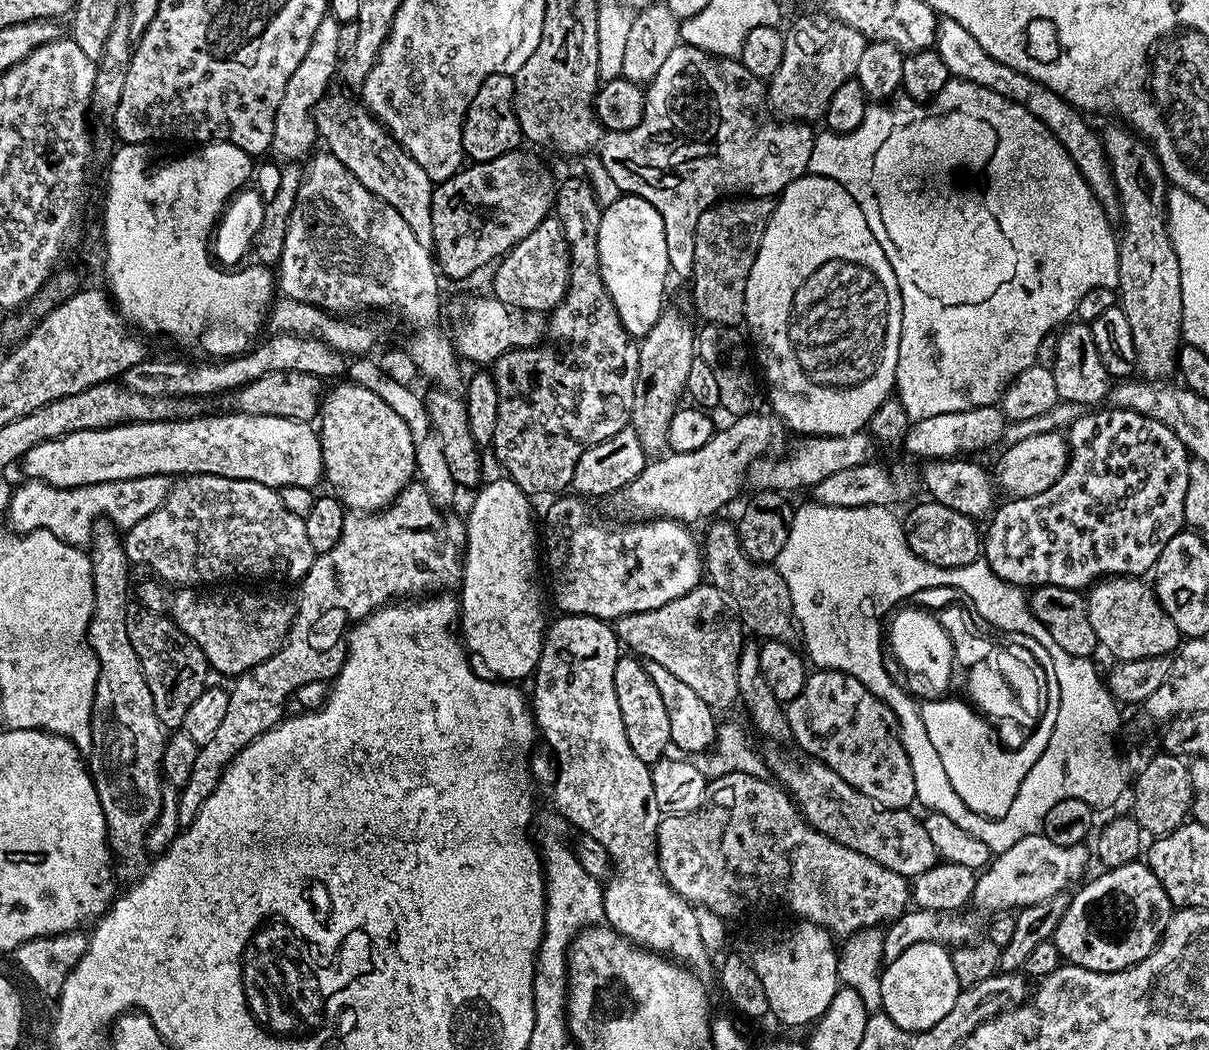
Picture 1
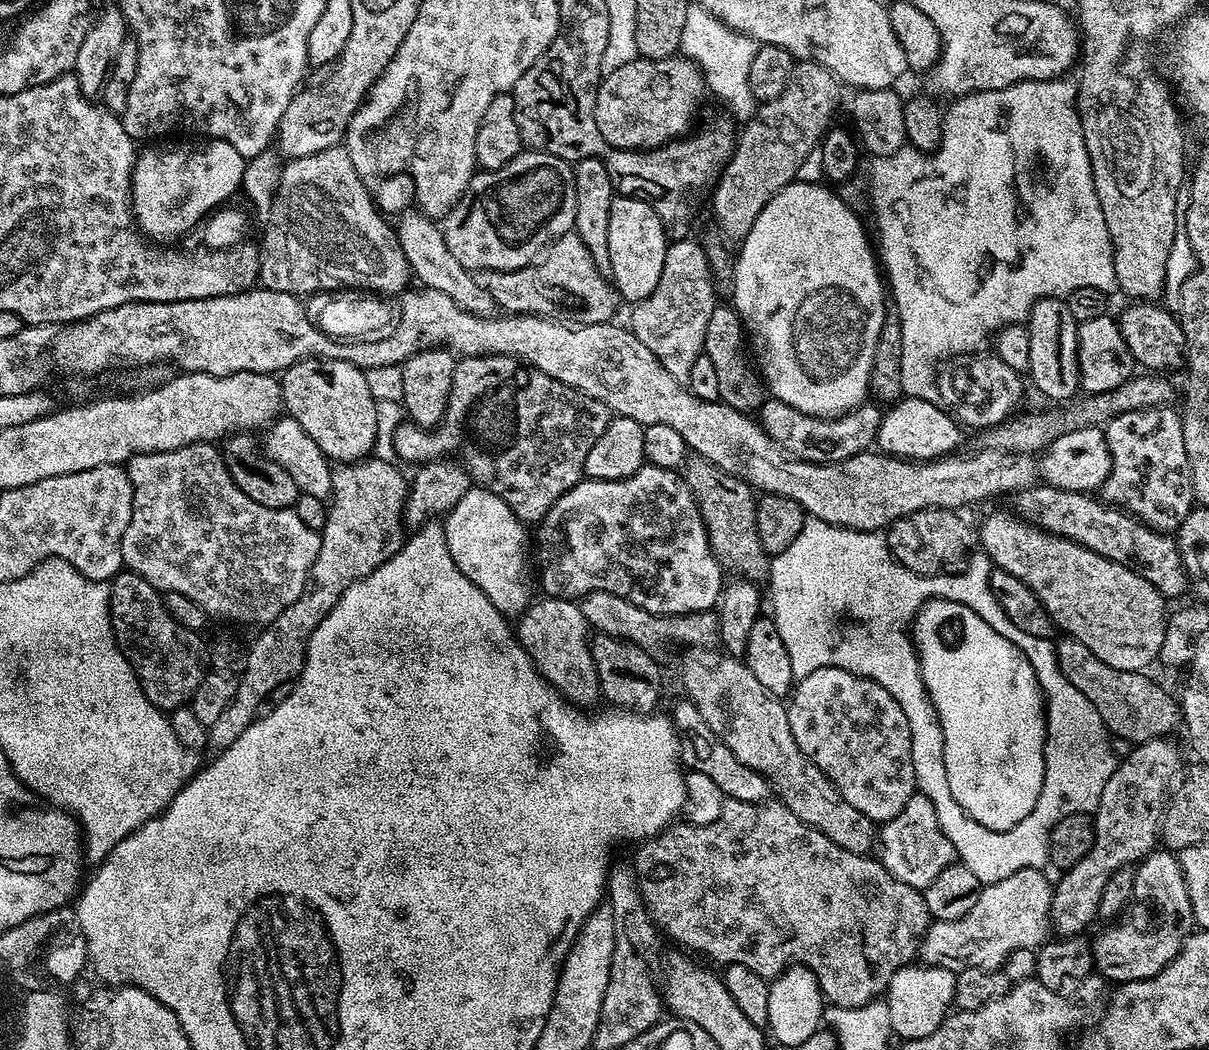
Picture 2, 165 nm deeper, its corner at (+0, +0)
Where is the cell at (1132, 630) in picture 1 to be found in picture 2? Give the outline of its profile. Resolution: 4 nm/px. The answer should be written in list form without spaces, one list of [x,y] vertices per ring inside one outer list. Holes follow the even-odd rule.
[[[1011,511],[1008,512],[992,512],[985,518],[984,525],[980,528],[983,555],[999,571],[1010,573],[1026,585],[1039,598],[1040,604],[1051,616],[1053,625],[1060,627],[1061,624],[1068,631],[1065,633],[1069,637],[1081,640],[1095,656],[1106,662],[1106,666],[1131,672],[1147,669],[1147,664],[1151,660],[1155,661],[1162,649],[1166,623],[1166,600],[1159,590],[1123,564],[1102,558],[1081,544],[1054,536],[1037,528],[1035,524],[1020,519]]]

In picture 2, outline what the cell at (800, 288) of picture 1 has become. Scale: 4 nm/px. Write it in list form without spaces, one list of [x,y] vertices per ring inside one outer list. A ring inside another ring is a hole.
[[[793,182],[786,185],[777,196],[770,198],[770,202],[766,202],[766,206],[762,210],[762,214],[758,214],[750,234],[746,234],[746,238],[739,245],[740,252],[738,248],[738,255],[734,260],[734,275],[730,281],[733,300],[731,303],[750,337],[750,344],[758,357],[758,364],[762,369],[762,379],[767,391],[771,395],[773,392],[781,400],[779,402],[781,405],[797,408],[799,412],[805,412],[811,416],[839,416],[840,413],[850,412],[856,405],[865,403],[866,397],[869,395],[868,379],[870,378],[870,366],[874,362],[874,346],[878,346],[878,334],[882,334],[884,325],[886,284],[882,279],[882,268],[878,263],[874,244],[872,248],[867,234],[864,233],[863,222],[852,213],[851,206],[842,197],[835,196],[830,189],[823,188],[822,185],[823,183],[820,182],[815,184]]]

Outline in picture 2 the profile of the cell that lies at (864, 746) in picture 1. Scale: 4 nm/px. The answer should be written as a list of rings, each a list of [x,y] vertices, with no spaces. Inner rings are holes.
[[[819,668],[809,676],[799,677],[786,707],[790,730],[794,730],[794,742],[798,742],[802,754],[806,754],[814,766],[824,771],[824,775],[840,791],[842,798],[854,806],[854,810],[866,814],[866,818],[873,822],[887,822],[904,809],[906,802],[910,802],[918,788],[910,722],[902,706],[898,706],[895,698],[882,686],[878,686],[878,682],[855,676],[853,672],[841,668]]]

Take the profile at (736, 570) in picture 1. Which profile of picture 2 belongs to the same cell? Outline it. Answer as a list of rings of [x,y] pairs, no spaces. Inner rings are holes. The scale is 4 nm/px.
[[[695,454],[687,457],[682,468],[682,475],[689,488],[692,489],[692,497],[698,506],[698,510],[704,519],[704,525],[708,531],[708,541],[712,547],[712,552],[716,555],[716,561],[720,563],[721,569],[733,568],[737,577],[751,580],[753,582],[767,581],[770,576],[770,557],[764,551],[762,542],[758,538],[758,526],[756,525],[756,501],[754,490],[745,480],[724,472],[718,466],[714,466],[706,458]]]

